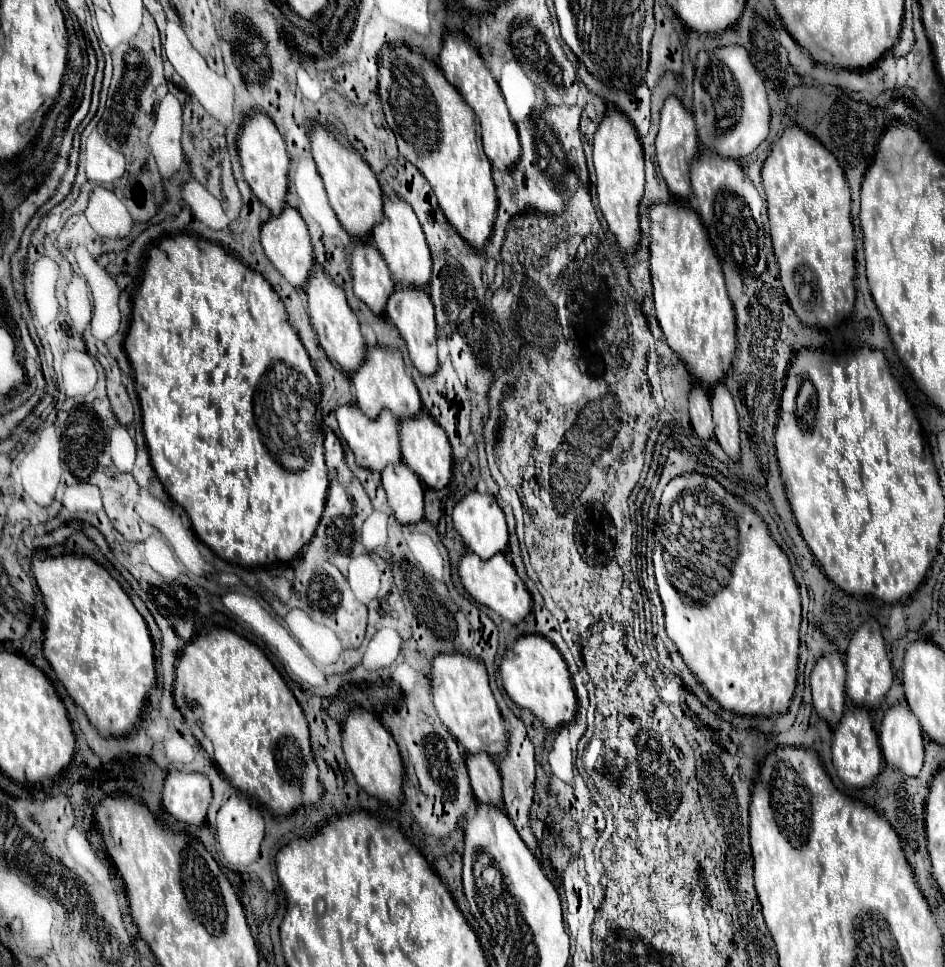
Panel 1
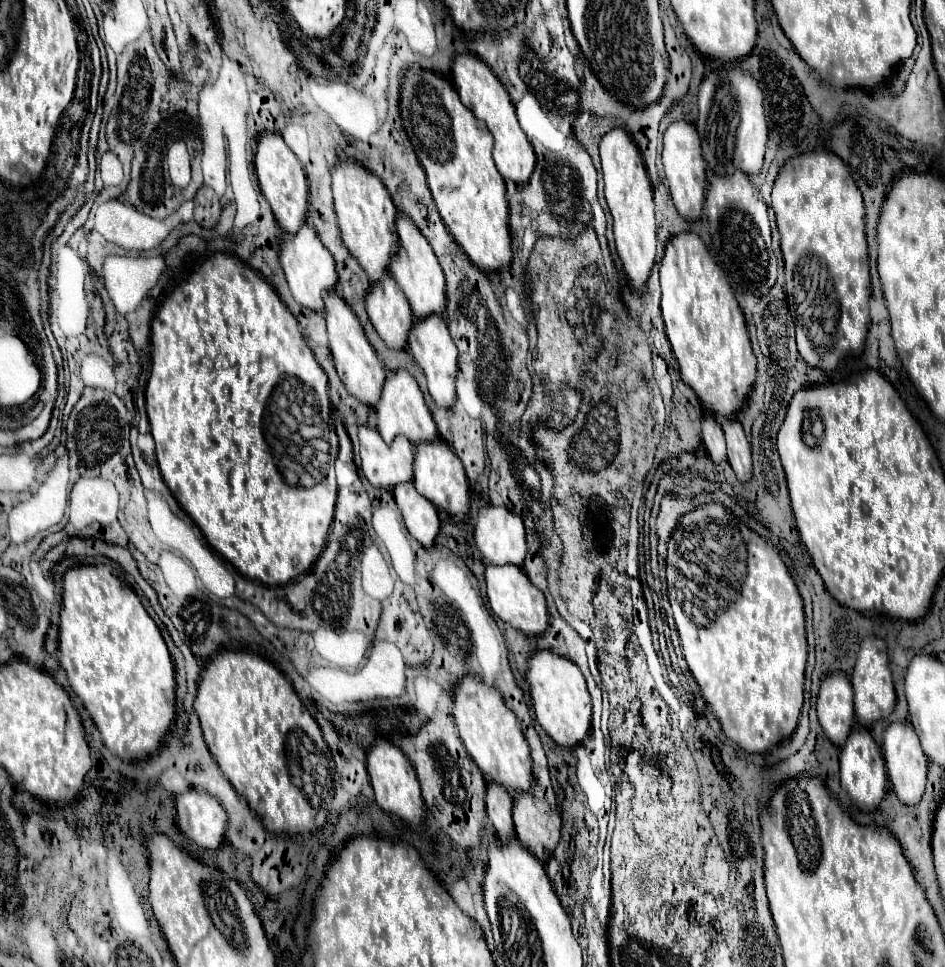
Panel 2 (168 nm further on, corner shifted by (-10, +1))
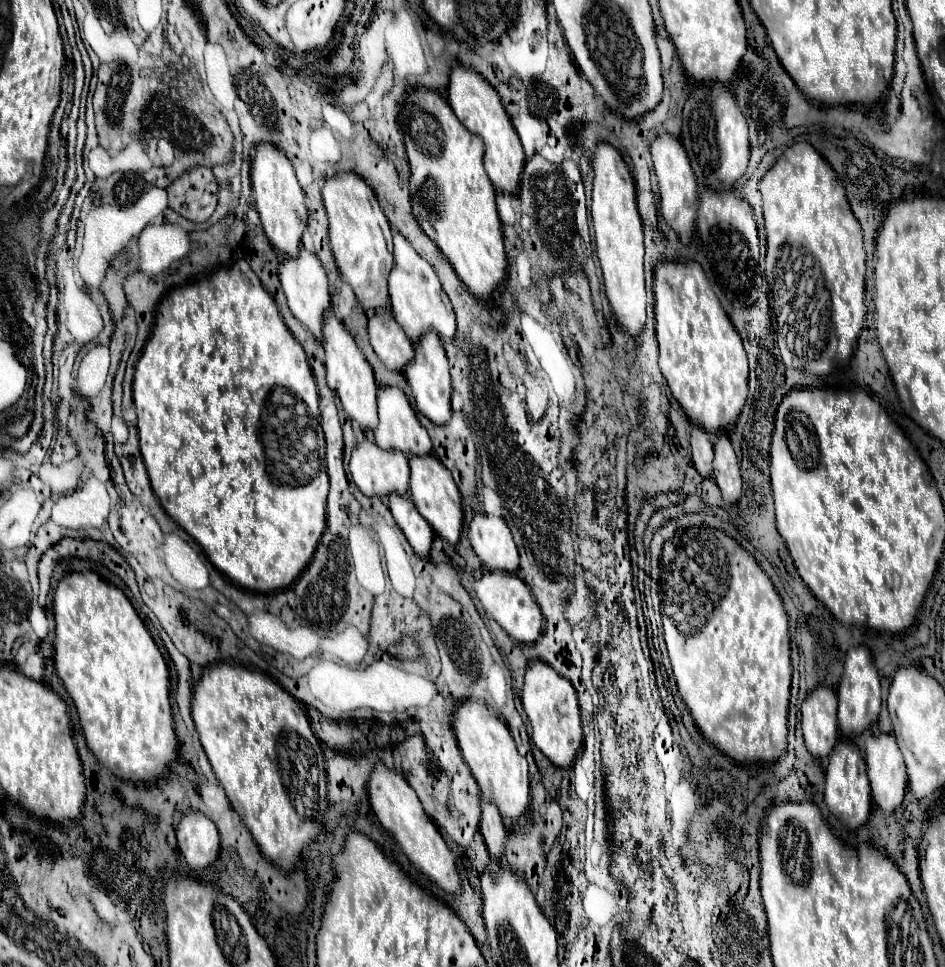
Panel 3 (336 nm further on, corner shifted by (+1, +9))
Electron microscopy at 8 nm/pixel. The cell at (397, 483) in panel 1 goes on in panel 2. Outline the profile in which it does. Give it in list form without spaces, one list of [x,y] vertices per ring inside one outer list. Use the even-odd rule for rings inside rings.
[[[413,481],[397,485],[393,489],[393,497],[403,513],[403,521],[409,533],[423,547],[431,547],[439,531],[439,515],[435,505],[431,505],[431,501],[427,501],[421,493],[417,493]]]

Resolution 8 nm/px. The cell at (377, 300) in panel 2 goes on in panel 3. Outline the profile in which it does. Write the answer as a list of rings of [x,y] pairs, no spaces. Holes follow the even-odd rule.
[[[370,313],[368,315],[368,335],[370,345],[384,363],[386,369],[404,371],[414,357],[414,345],[404,335],[392,313]]]

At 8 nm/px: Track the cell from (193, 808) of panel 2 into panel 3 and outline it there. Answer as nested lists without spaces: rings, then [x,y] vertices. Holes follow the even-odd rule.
[[[198,811],[182,815],[176,825],[178,849],[190,869],[210,867],[220,851],[220,835],[216,825]]]

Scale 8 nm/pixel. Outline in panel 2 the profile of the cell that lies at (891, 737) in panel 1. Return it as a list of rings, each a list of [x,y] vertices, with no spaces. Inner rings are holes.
[[[901,721],[901,723],[891,723],[885,733],[883,733],[883,757],[885,757],[885,767],[887,767],[887,775],[893,783],[893,791],[897,793],[897,797],[905,803],[905,805],[915,805],[921,801],[923,793],[925,793],[925,783],[927,783],[927,755],[923,753],[921,745],[919,745],[919,737],[915,733],[915,729],[911,729],[909,721]]]

